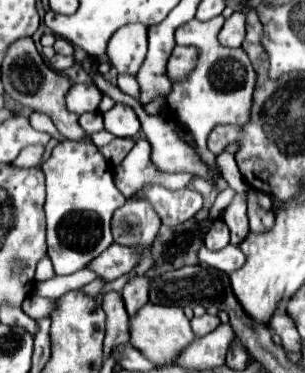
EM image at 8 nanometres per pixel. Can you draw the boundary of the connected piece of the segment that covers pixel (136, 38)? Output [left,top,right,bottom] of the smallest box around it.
[107,25,147,75]

